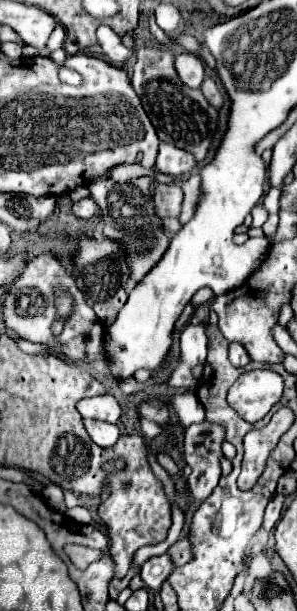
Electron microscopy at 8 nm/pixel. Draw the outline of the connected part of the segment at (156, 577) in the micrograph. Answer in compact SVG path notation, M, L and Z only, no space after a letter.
M167 554L163 556L155 556L155 558L149 558L143 568L141 568L141 578L147 582L147 586L151 590L155 590L159 594L161 590L161 584L163 580L173 572L173 562Z

